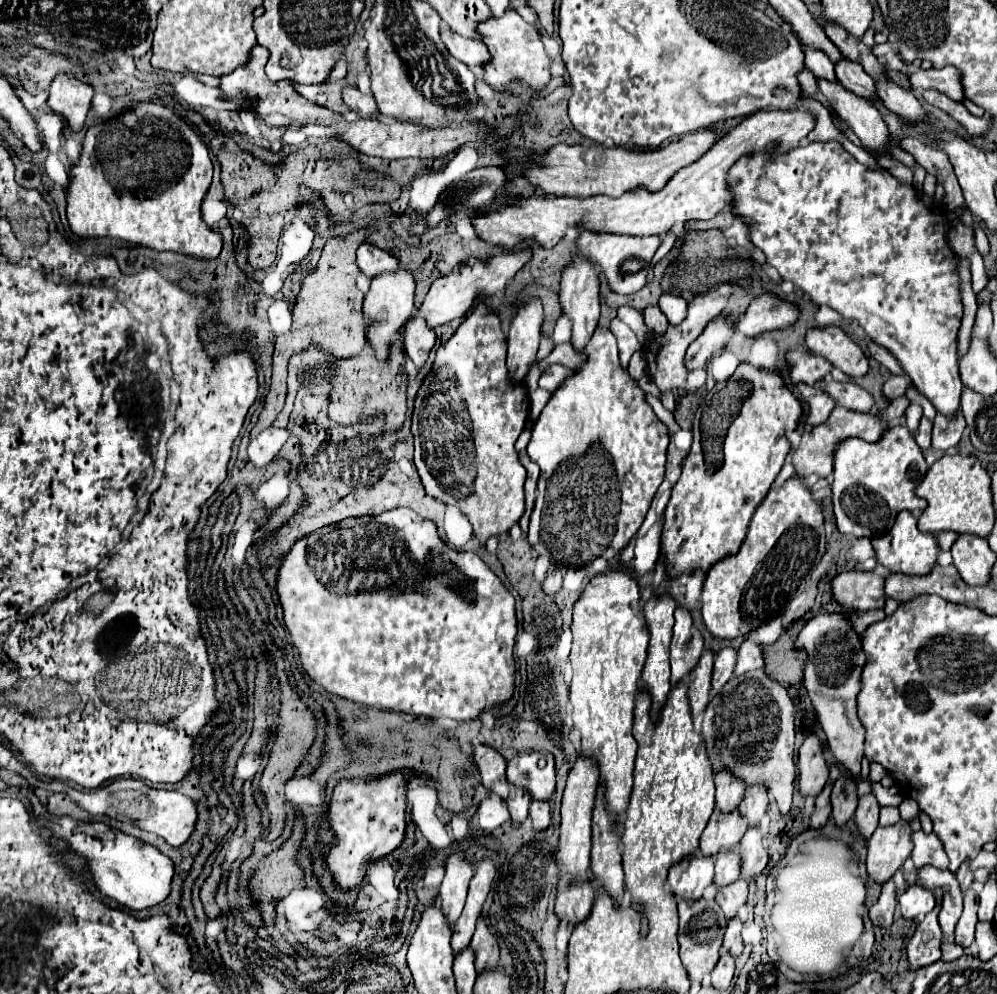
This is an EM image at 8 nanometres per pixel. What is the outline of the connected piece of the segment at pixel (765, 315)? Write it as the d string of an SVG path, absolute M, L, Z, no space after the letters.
M764 293L752 299L746 317L736 323L736 329L748 337L768 333L774 329L792 327L800 317L800 307L796 303L784 301L778 295Z

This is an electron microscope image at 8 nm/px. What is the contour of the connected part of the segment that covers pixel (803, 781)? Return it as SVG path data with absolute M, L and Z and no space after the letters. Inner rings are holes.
M808 735L798 753L798 785L802 797L816 797L828 781L828 767L822 757L820 739Z

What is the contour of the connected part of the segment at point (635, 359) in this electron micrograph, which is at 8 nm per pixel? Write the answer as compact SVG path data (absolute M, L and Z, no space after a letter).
M636 351L632 355L632 359L630 359L630 371L632 371L632 379L634 381L638 381L638 379L642 379L646 375L646 359L642 357L640 351Z

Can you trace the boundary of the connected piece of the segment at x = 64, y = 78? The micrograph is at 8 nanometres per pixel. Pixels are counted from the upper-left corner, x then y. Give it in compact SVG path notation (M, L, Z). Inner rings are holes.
M60 73L50 85L48 107L62 115L72 131L80 131L90 111L92 95L94 91L90 85L74 79L72 75Z

